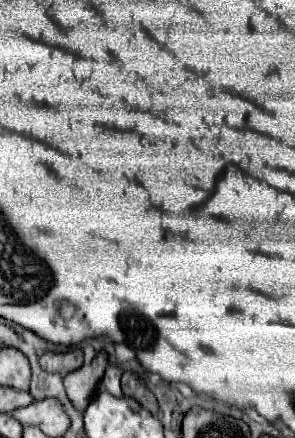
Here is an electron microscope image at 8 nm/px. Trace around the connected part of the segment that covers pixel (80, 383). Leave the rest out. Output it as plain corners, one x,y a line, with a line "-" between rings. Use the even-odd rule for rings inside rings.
98,351
96,357
92,359
92,363
82,365
76,371
70,371
64,377
64,387
68,393
68,399
72,401
72,405
80,411
84,411
88,407
88,401
92,399
100,377
104,375
104,369
108,365
108,355
106,351

